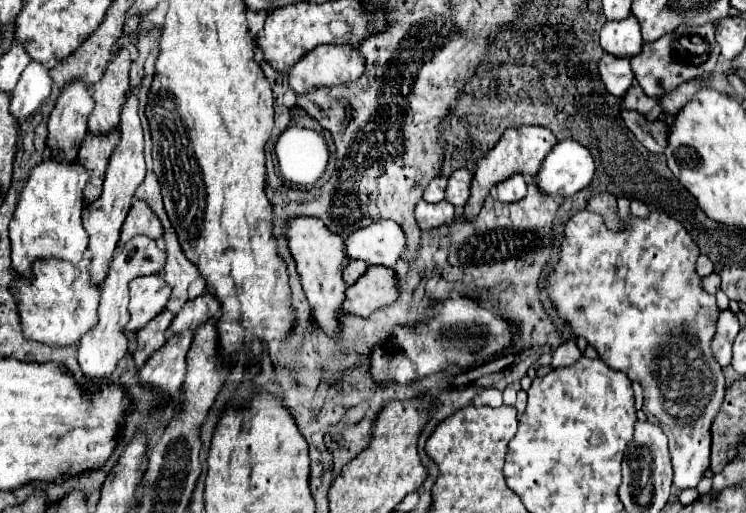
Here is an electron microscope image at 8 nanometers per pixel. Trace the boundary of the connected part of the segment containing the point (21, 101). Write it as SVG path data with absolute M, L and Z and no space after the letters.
M30 61L30 65L24 69L18 85L12 91L12 103L10 103L12 113L18 119L34 113L48 99L50 87L52 77L48 67L44 63Z

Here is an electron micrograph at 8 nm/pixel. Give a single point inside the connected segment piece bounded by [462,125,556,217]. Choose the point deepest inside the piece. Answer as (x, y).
(522, 149)

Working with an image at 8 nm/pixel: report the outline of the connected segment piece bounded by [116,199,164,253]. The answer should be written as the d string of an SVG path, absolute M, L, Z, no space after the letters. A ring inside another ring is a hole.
M136 199L132 203L132 209L122 225L122 233L120 233L120 241L116 247L116 253L124 247L124 243L128 243L134 235L148 235L152 239L160 239L162 237L162 225L156 217L156 213L140 199Z

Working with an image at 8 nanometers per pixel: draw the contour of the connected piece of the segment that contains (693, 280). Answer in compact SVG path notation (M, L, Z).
M658 209L650 211L644 219L630 215L628 221L622 221L622 231L610 231L598 213L578 211L564 227L560 259L546 279L546 291L558 317L562 317L578 337L586 337L606 365L642 385L642 409L648 421L658 425L668 437L674 485L678 489L696 487L710 467L710 427L726 393L722 367L712 353L718 303L716 295L706 293L700 285L696 273L698 255L700 249L688 229Z

